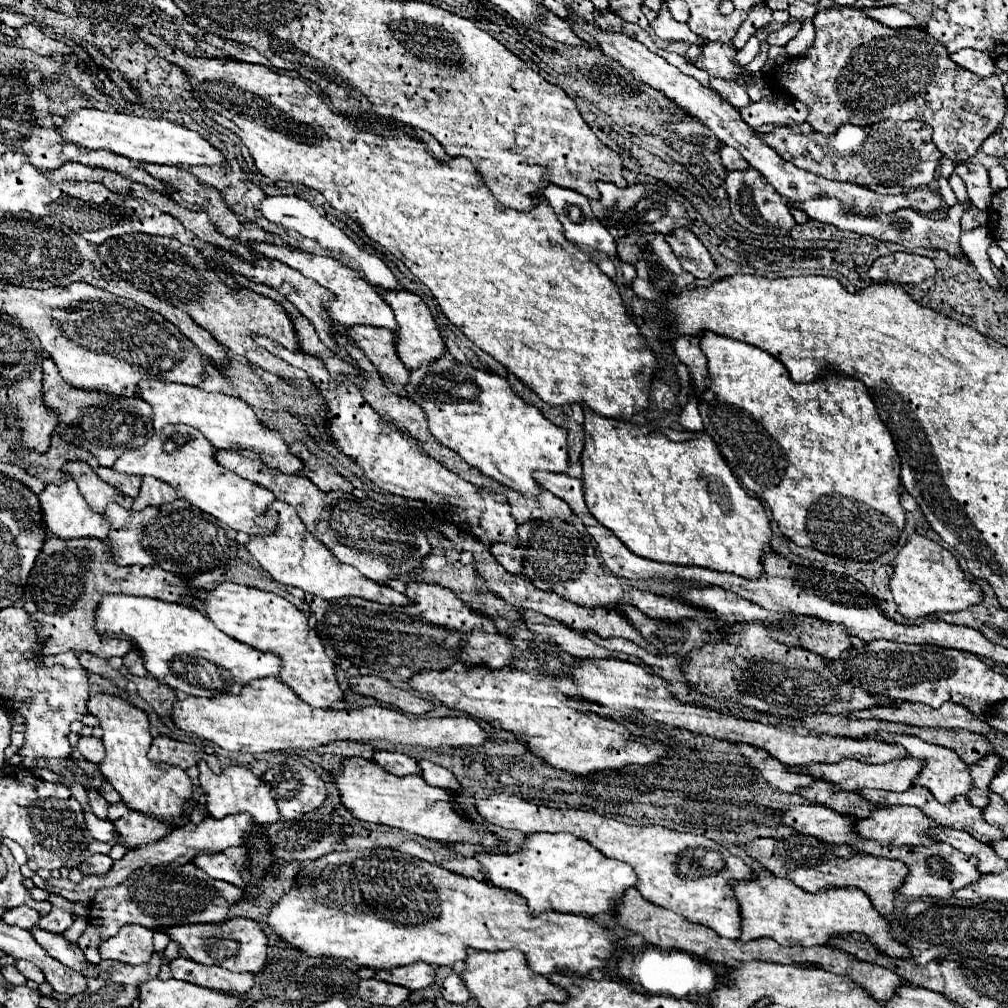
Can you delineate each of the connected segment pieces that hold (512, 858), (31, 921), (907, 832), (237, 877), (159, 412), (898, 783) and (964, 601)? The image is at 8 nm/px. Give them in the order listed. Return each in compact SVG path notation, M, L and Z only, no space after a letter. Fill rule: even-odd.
M531 833L515 853L479 851L475 853L475 859L481 863L481 871L489 883L525 897L531 915L545 911L585 917L607 913L615 903L619 903L623 891L633 887L637 879L631 865L607 859L571 833Z
M27 905L23 907L15 907L15 909L9 909L5 915L3 915L3 921L9 923L9 925L17 925L21 929L33 929L35 923L39 921L39 913Z
M881 807L869 817L857 819L853 829L863 839L873 839L881 845L927 845L931 843L923 831L933 827L915 807Z
M239 845L239 847L229 847L221 853L195 855L195 859L191 863L195 863L195 867L203 869L211 879L221 879L221 881L241 887L243 867L239 867L239 863L243 863L241 861L243 855L247 855L247 849L243 845Z
M147 379L137 385L139 397L147 401L153 409L151 413L151 425L153 429L163 429L169 423L185 423L191 425L199 431L203 431L205 439L215 447L215 449L249 449L255 451L261 461L267 467L279 469L281 473L299 473L303 469L303 463L289 453L289 447L285 445L283 437L279 431L269 431L263 427L255 415L255 411L243 403L237 397L225 395L225 393L207 393L199 387L191 385L177 385L177 383L167 383L167 381L157 381L157 379Z
M845 759L839 761L835 765L827 765L827 763L811 763L811 765L803 765L797 767L799 773L811 775L815 779L823 779L829 781L833 785L833 791L855 791L855 789L863 789L863 787L871 787L871 789L883 789L883 791L907 791L911 787L911 779L915 779L917 771L919 771L919 763L915 763L915 759L895 759L883 765L867 765L867 763L857 763L855 759Z
M911 535L907 545L895 559L893 575L889 581L893 599L899 607L899 613L907 619L929 617L935 613L949 613L949 611L963 611L973 605L979 605L983 599L981 587L969 579L965 579L957 559L937 545L931 539L921 535Z

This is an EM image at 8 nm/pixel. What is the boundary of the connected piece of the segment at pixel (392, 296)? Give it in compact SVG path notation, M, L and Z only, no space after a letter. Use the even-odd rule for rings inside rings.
M399 289L399 291L385 291L383 299L395 313L395 321L397 321L395 351L397 351L397 355L403 361L405 367L415 369L415 367L427 365L427 363L435 361L437 357L445 355L445 341L443 341L441 333L435 327L431 311L427 309L427 305L423 303L423 299L419 295L409 293L405 289Z

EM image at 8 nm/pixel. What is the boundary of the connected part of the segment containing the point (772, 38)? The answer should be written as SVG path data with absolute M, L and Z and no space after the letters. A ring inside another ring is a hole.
M793 23L793 25L783 25L781 29L777 29L777 31L773 31L769 37L767 37L767 43L769 45L787 45L795 35L797 35L797 31L799 31L799 27L801 27L801 23Z

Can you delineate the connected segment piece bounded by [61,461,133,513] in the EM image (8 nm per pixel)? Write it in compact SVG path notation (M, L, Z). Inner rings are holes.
M75 461L75 463L65 463L61 471L63 471L63 473L69 473L71 479L77 481L79 491L81 491L81 495L85 497L85 501L87 501L87 505L89 505L91 511L101 513L101 511L105 511L105 507L107 507L111 501L119 503L123 509L131 509L133 499L121 495L115 487L107 485L105 481L101 481L101 479L95 475L95 471L93 471L91 467L87 467L87 463L79 463L79 461Z

